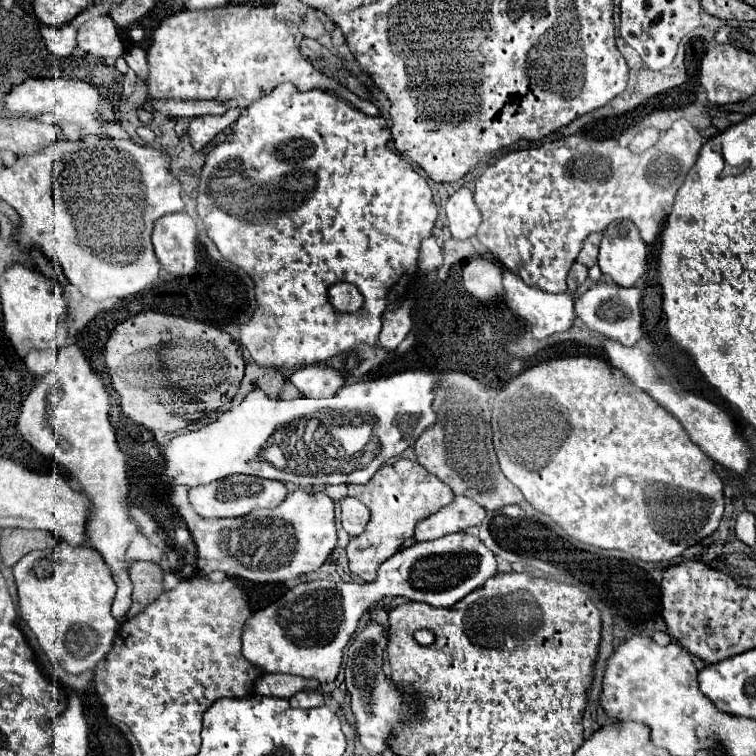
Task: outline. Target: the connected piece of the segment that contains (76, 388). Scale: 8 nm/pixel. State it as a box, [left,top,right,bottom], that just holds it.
[18,343,164,623]

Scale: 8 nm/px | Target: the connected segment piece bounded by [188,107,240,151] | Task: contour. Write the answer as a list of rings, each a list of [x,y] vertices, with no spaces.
[[[228,109],[222,115],[202,115],[202,117],[194,117],[190,127],[188,127],[188,135],[190,135],[190,143],[196,151],[200,151],[206,143],[210,143],[220,131],[224,131],[226,127],[230,127],[240,115],[240,109]]]

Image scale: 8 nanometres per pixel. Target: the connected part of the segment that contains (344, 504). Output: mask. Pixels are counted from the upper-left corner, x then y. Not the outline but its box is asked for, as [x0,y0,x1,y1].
[340,497,370,537]

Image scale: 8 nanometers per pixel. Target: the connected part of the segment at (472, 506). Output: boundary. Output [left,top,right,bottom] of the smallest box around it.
[414,497,486,541]

